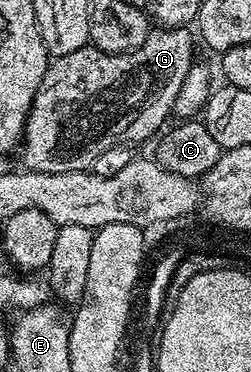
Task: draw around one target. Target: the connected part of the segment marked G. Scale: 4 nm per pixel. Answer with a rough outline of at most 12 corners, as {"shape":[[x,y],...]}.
{"shape":[[188,27],[55,56],[18,155],[87,171],[155,136],[190,73]]}

